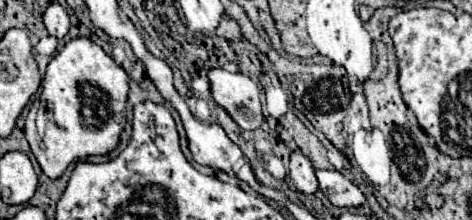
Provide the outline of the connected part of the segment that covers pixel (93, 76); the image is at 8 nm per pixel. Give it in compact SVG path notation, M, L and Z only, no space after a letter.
M73 38L71 42L67 42L63 50L59 50L57 56L47 64L39 104L53 104L53 118L59 128L75 132L87 130L87 144L79 144L79 154L45 154L41 138L37 134L37 126L27 126L35 122L25 122L25 136L41 170L49 178L59 178L71 162L93 154L107 154L117 148L119 134L125 126L127 92L129 84L125 70L117 66L113 58L103 52L101 46L93 44L89 38Z

